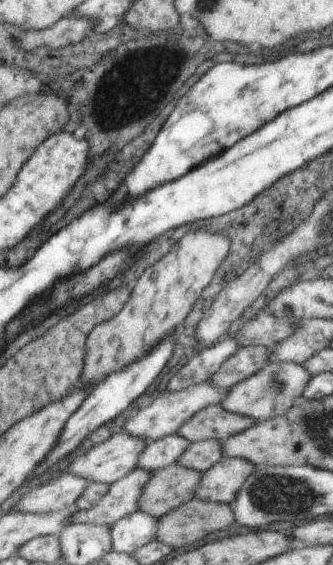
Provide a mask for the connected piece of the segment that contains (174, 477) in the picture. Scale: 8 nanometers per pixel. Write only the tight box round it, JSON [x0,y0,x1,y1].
[137,463,203,519]

